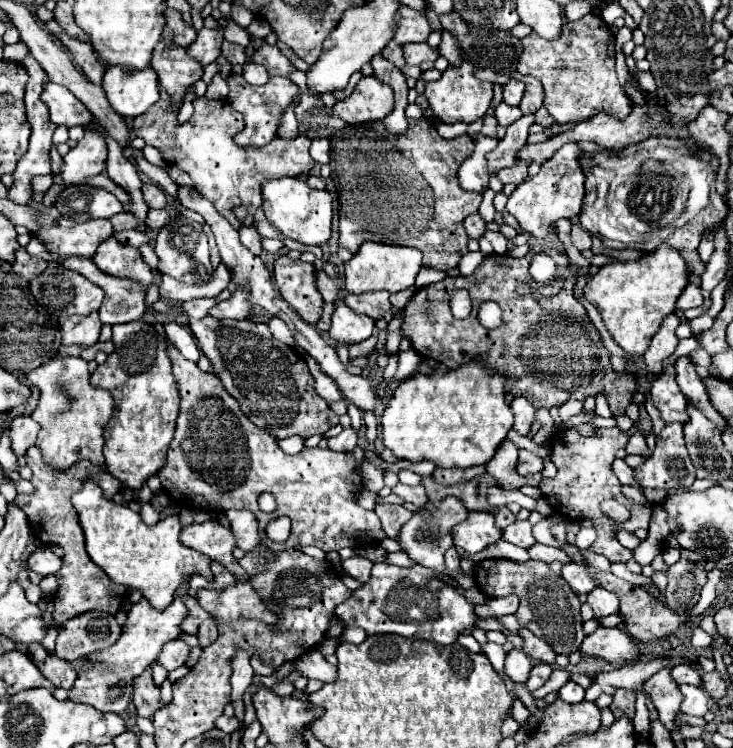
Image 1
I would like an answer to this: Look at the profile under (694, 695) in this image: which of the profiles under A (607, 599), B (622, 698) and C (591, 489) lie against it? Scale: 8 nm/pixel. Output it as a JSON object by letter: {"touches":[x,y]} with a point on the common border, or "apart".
{"A":"apart","B":"apart","C":"apart"}

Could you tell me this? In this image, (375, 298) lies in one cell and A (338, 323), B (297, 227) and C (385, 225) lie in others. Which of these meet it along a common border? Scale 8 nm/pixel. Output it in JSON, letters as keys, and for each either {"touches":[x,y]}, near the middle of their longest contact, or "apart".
{"A":{"touches":[356,311]},"B":"apart","C":"apart"}

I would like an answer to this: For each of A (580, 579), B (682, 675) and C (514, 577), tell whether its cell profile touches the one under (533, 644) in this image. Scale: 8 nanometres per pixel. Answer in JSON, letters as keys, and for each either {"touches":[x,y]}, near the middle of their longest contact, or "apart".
{"A":"apart","B":"apart","C":{"touches":[542,638]}}

